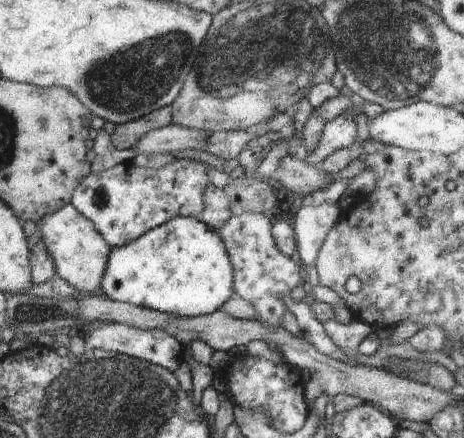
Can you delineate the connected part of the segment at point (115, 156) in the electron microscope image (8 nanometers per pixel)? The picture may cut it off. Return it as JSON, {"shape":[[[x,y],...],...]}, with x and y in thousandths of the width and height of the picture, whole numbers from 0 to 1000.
{"shape":[[[224,295],[200,301],[198,311],[205,363],[194,372],[196,395],[216,395],[254,374],[274,372],[300,354],[291,336],[256,342],[244,333],[237,308]]]}

